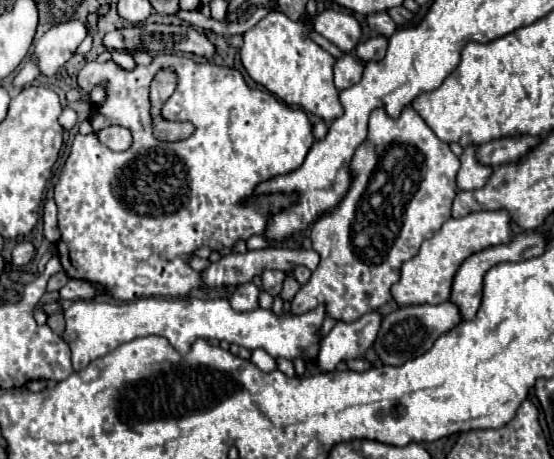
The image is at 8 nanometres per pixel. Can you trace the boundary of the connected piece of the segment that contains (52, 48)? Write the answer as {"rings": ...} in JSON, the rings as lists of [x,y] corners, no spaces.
{"rings":[[[69,19],[53,25],[35,45],[37,63],[43,75],[53,75],[77,51],[85,39],[87,27],[79,19]]]}

